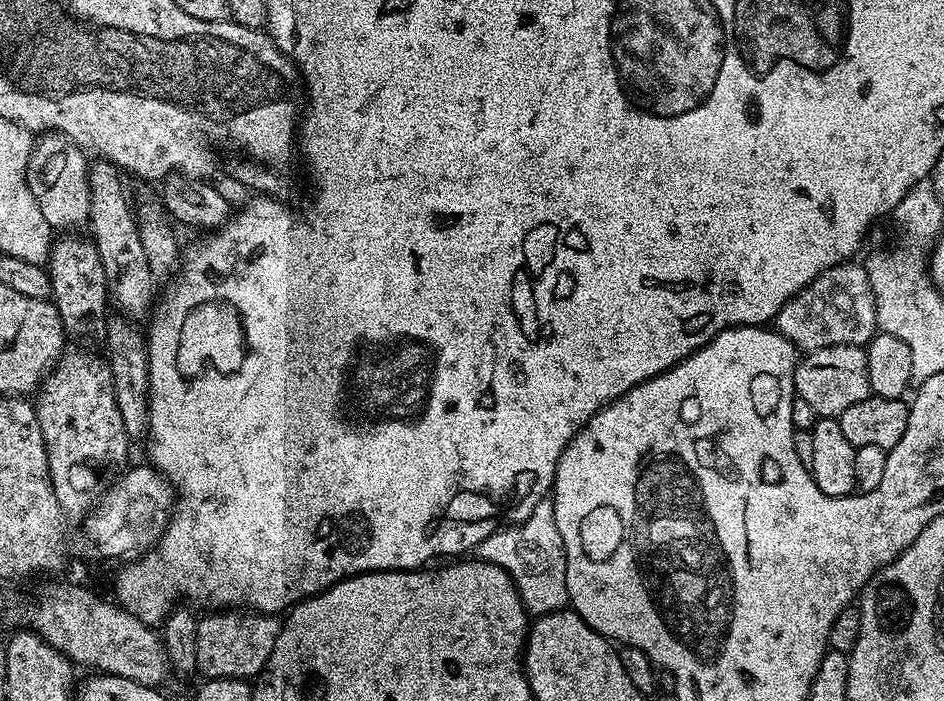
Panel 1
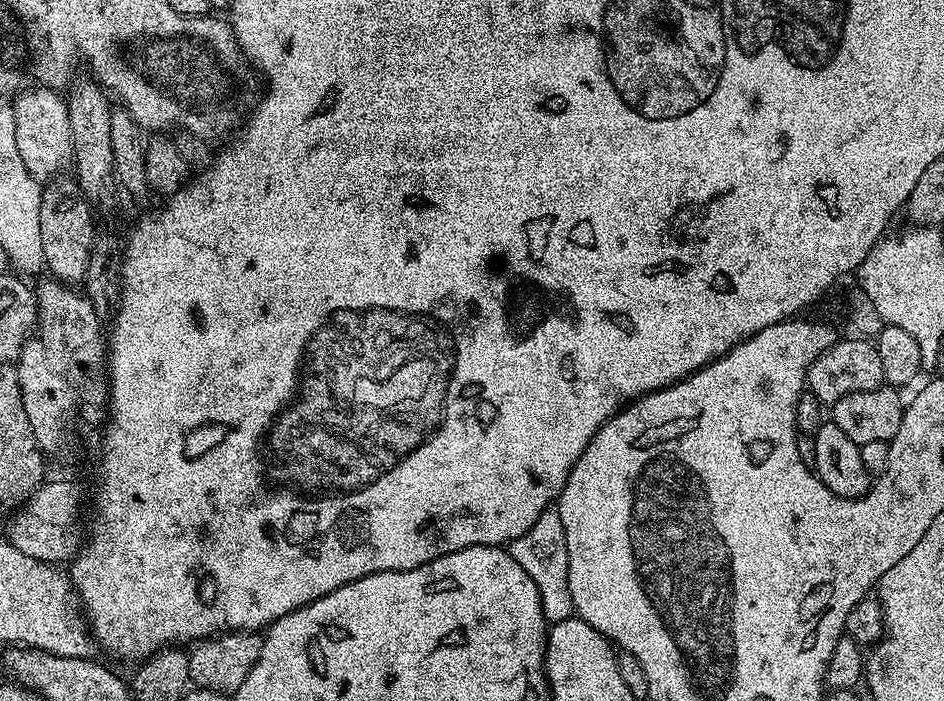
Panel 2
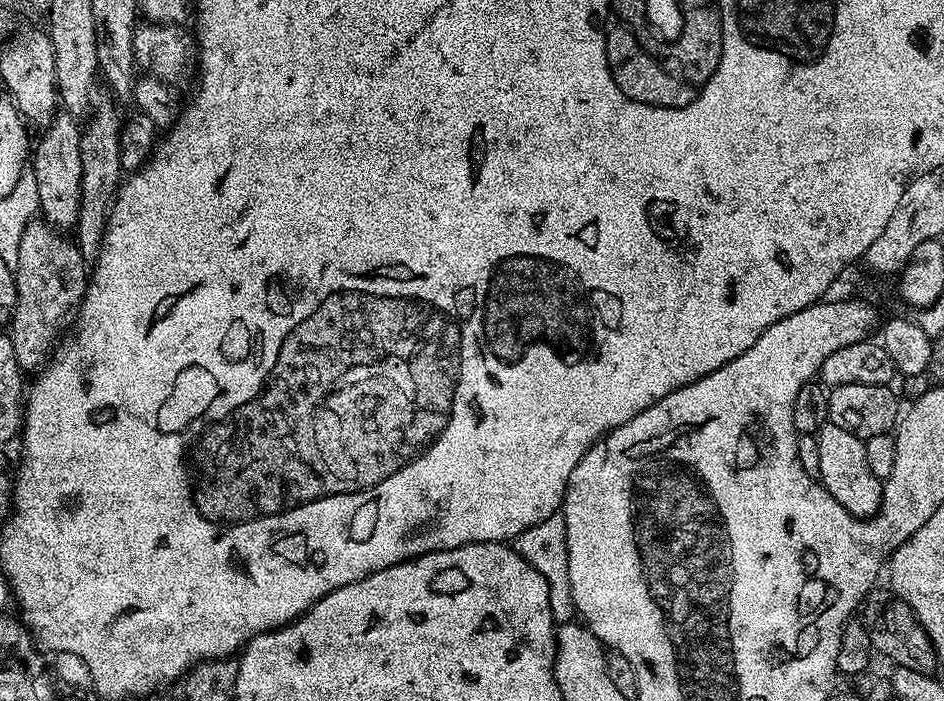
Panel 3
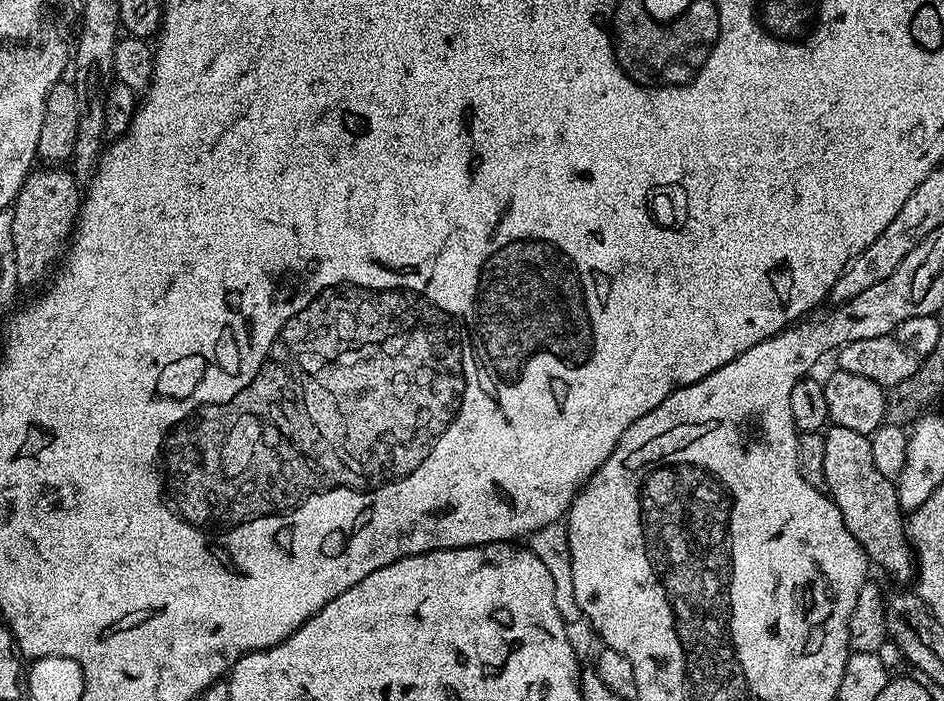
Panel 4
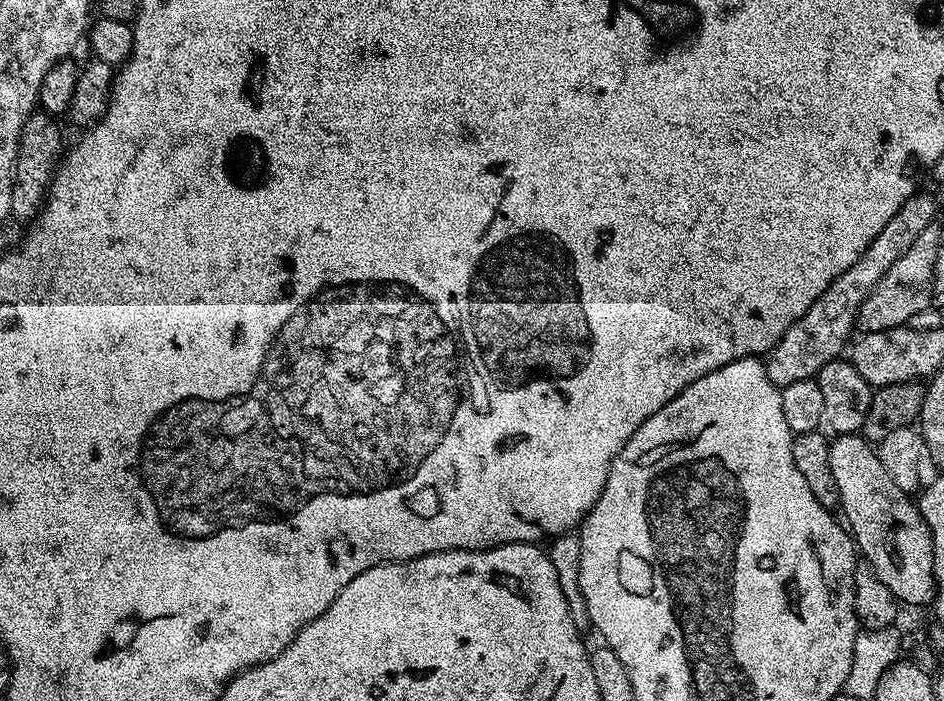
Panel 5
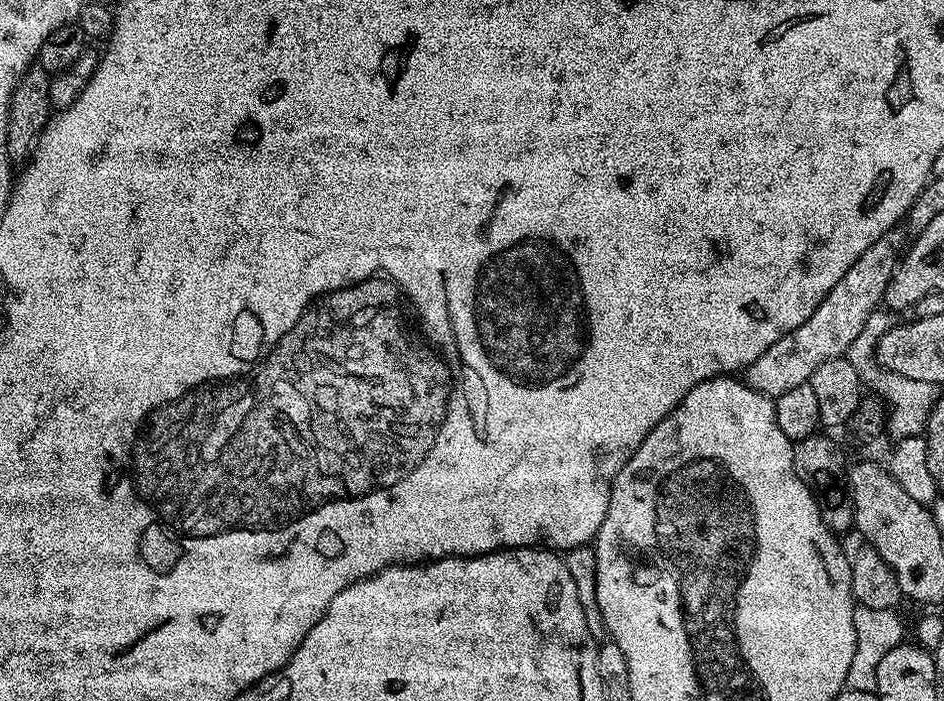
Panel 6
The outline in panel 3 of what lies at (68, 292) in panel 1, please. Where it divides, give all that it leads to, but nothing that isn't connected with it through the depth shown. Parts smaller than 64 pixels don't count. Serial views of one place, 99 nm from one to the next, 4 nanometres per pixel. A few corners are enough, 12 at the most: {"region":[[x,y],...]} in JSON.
{"region":[[57,111],[35,141],[39,215],[75,229],[82,198],[82,128]]}

